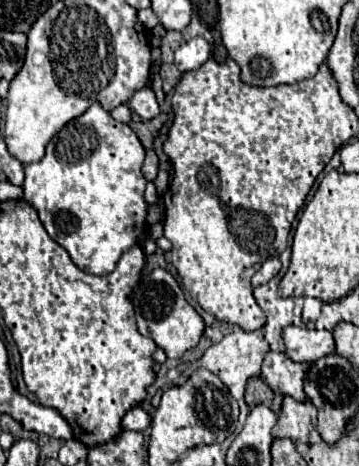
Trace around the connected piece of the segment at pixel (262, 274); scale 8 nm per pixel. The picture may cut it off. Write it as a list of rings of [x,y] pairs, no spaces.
[[[275,257],[267,259],[267,261],[261,265],[261,269],[253,275],[251,285],[257,287],[257,285],[261,285],[261,283],[267,283],[269,279],[273,279],[273,277],[279,273],[279,269],[281,269],[281,261],[279,261],[279,259],[275,259]]]

